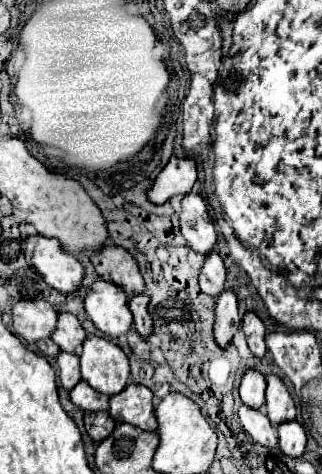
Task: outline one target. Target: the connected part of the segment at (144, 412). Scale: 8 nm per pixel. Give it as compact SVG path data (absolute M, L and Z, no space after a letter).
M129 384L121 394L111 396L109 414L117 422L127 422L141 430L155 432L157 418L155 418L155 408L151 400L153 400L153 394L149 388L141 384Z

